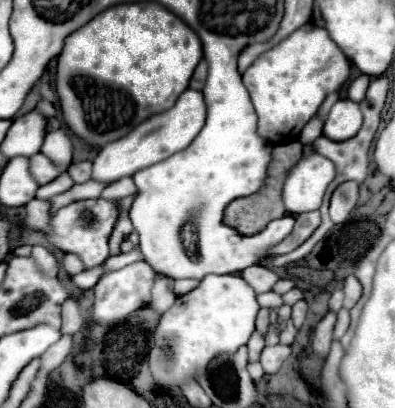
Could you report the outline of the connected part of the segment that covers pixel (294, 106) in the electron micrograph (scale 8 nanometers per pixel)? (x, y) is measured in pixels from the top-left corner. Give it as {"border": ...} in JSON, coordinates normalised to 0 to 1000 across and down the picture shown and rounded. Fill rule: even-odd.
{"border":[[[770,59],[633,157],[613,196],[653,279],[653,328],[684,353],[754,343],[759,319],[805,275],[830,221],[861,221],[886,186],[886,152],[820,69]]]}

